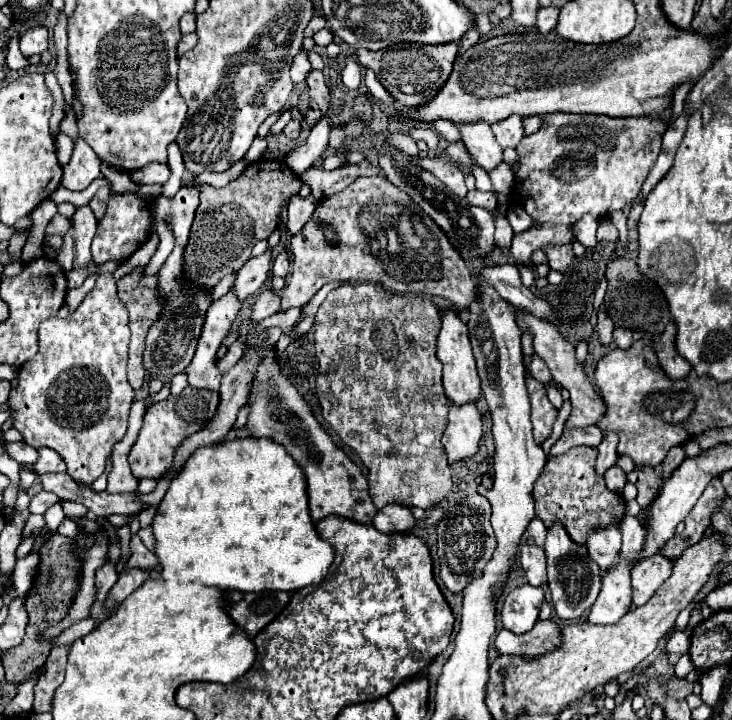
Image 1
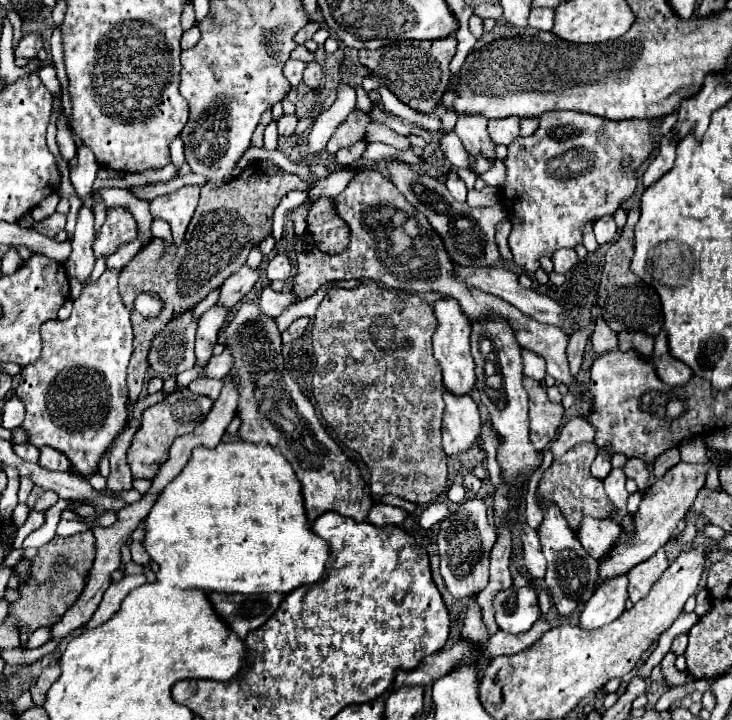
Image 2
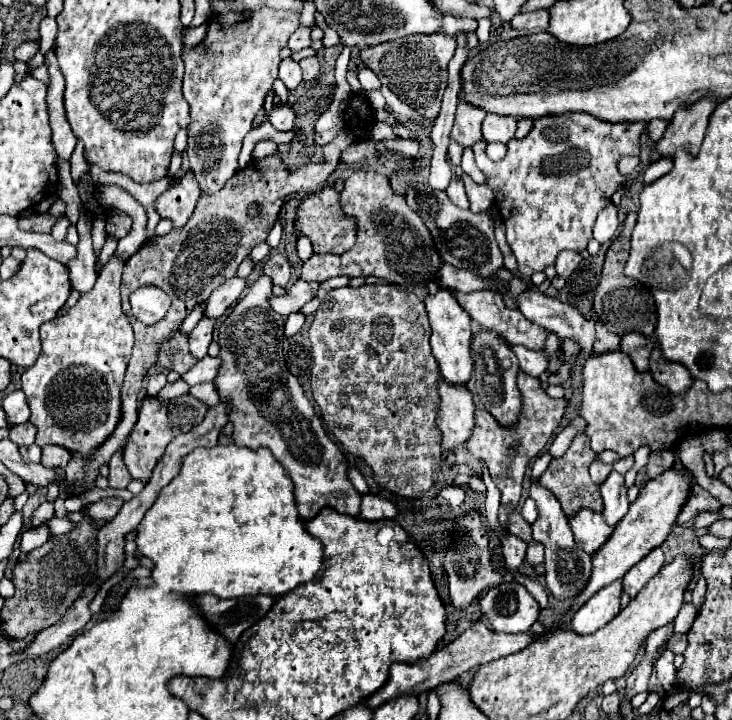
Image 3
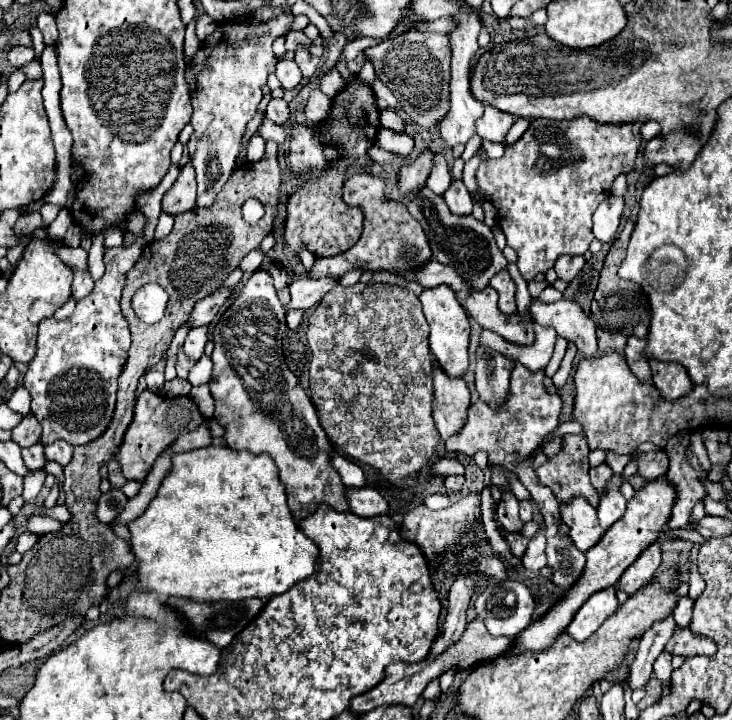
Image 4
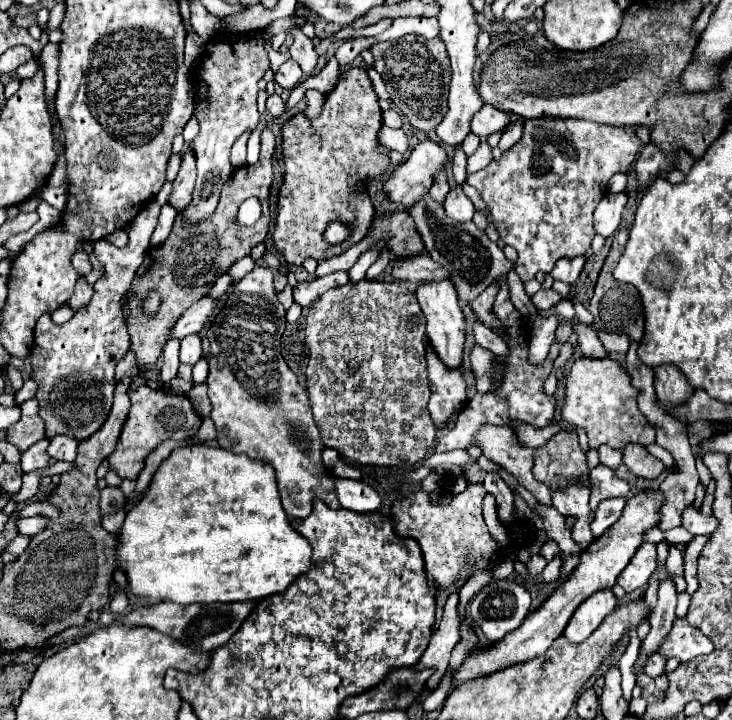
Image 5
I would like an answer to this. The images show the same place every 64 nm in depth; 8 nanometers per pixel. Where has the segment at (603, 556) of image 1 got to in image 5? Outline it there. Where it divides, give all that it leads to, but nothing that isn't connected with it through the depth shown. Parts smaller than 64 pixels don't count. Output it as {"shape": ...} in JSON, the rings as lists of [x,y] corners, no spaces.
{"shape":[[[570,480],[566,486],[552,490],[552,506],[564,516],[576,516],[576,524],[572,528],[572,538],[586,548],[594,538],[590,532],[590,508],[588,508],[590,488],[582,484],[582,480]]]}

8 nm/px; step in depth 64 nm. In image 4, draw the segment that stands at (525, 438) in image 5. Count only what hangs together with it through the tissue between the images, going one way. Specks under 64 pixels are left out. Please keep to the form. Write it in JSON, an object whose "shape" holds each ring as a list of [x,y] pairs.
{"shape":[[[570,421],[566,423],[562,423],[557,429],[555,429],[551,434],[549,434],[546,439],[544,440],[544,443],[549,442],[550,440],[553,440],[557,436],[563,436],[565,434],[569,433],[583,433],[583,428],[580,425],[579,422],[576,421]]]}

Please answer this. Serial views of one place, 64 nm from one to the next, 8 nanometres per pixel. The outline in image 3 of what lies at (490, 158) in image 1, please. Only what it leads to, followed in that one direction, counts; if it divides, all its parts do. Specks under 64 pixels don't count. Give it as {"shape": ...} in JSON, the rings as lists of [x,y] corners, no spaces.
{"shape":[[[458,100],[456,108],[456,118],[454,126],[450,130],[450,140],[462,144],[462,146],[472,146],[482,138],[480,124],[484,120],[486,112],[482,108],[476,108],[474,104],[468,104],[466,100]]]}

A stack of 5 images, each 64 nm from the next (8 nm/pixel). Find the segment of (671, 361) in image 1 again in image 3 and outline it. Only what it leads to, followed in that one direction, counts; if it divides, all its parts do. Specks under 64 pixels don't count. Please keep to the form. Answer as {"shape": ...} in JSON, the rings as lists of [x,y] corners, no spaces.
{"shape":[[[652,350],[650,356],[650,374],[660,386],[668,388],[670,394],[684,394],[692,386],[690,372],[678,362],[664,360],[656,350]]]}

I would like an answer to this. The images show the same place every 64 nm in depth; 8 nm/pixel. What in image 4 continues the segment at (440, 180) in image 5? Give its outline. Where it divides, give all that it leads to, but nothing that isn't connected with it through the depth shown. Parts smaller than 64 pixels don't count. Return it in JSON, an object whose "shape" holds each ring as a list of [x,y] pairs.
{"shape":[[[436,154],[434,166],[432,166],[432,172],[430,172],[430,176],[428,176],[426,186],[428,186],[432,192],[436,192],[436,194],[442,196],[442,194],[450,188],[450,184],[452,184],[452,176],[450,176],[448,164],[446,164],[446,160],[444,160],[442,154]]]}

